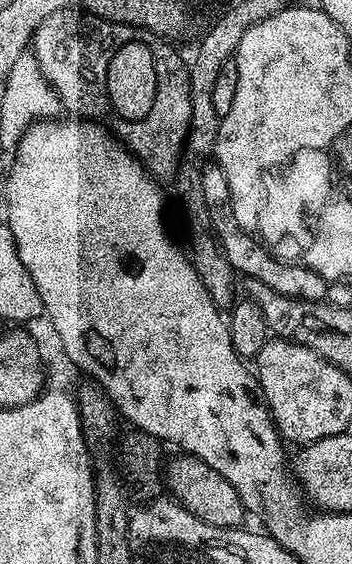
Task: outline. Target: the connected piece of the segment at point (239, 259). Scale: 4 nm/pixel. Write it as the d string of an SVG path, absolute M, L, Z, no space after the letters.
M218 164L210 165L202 167L201 192L204 193L205 204L211 217L211 225L219 239L219 246L233 269L242 277L244 274L244 279L261 280L261 284L273 288L273 292L277 292L281 296L299 298L302 302L324 301L328 297L329 283L321 275L310 270L305 264L286 266L285 263L278 262L279 258L271 253L263 242L256 240L248 231L242 230L235 223L235 217L231 214L231 197L229 196L229 184L225 180L225 172Z

